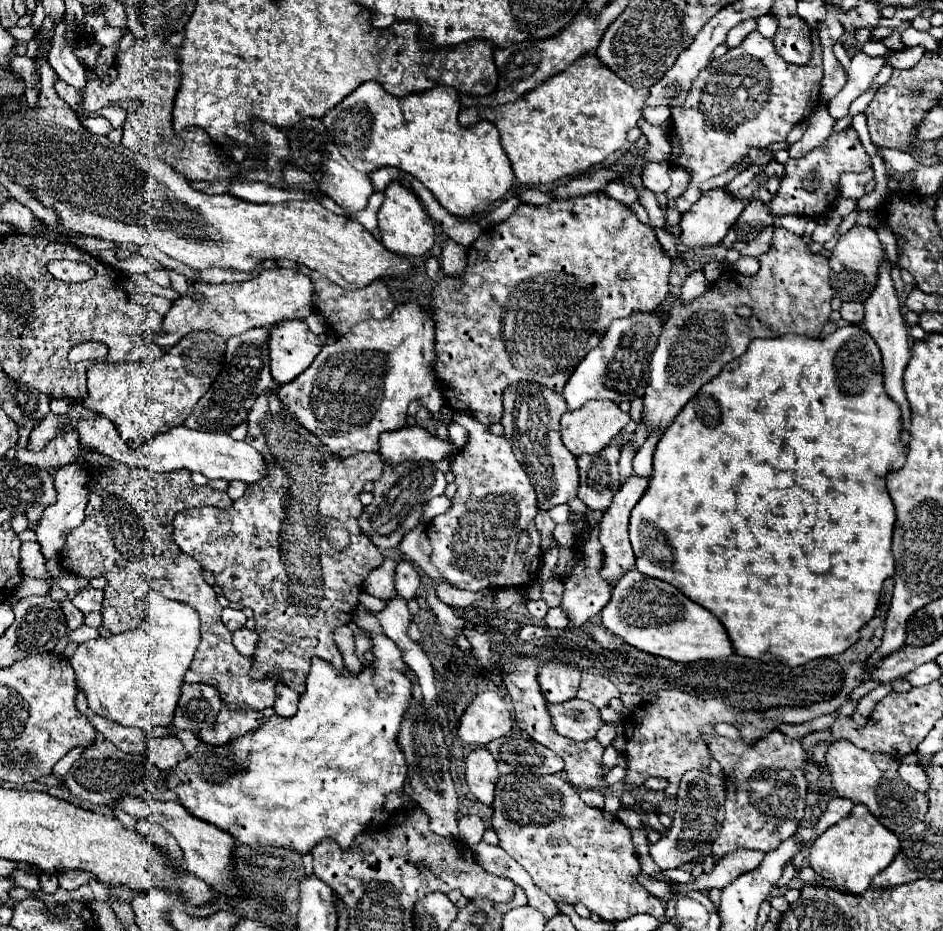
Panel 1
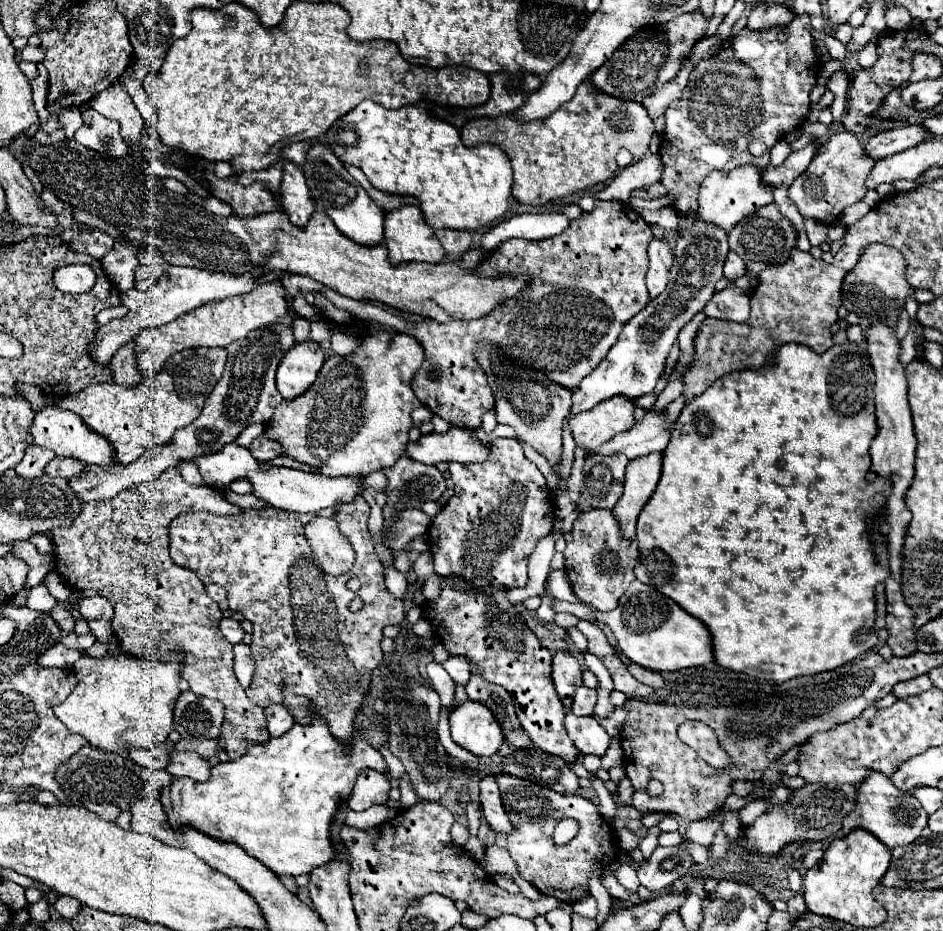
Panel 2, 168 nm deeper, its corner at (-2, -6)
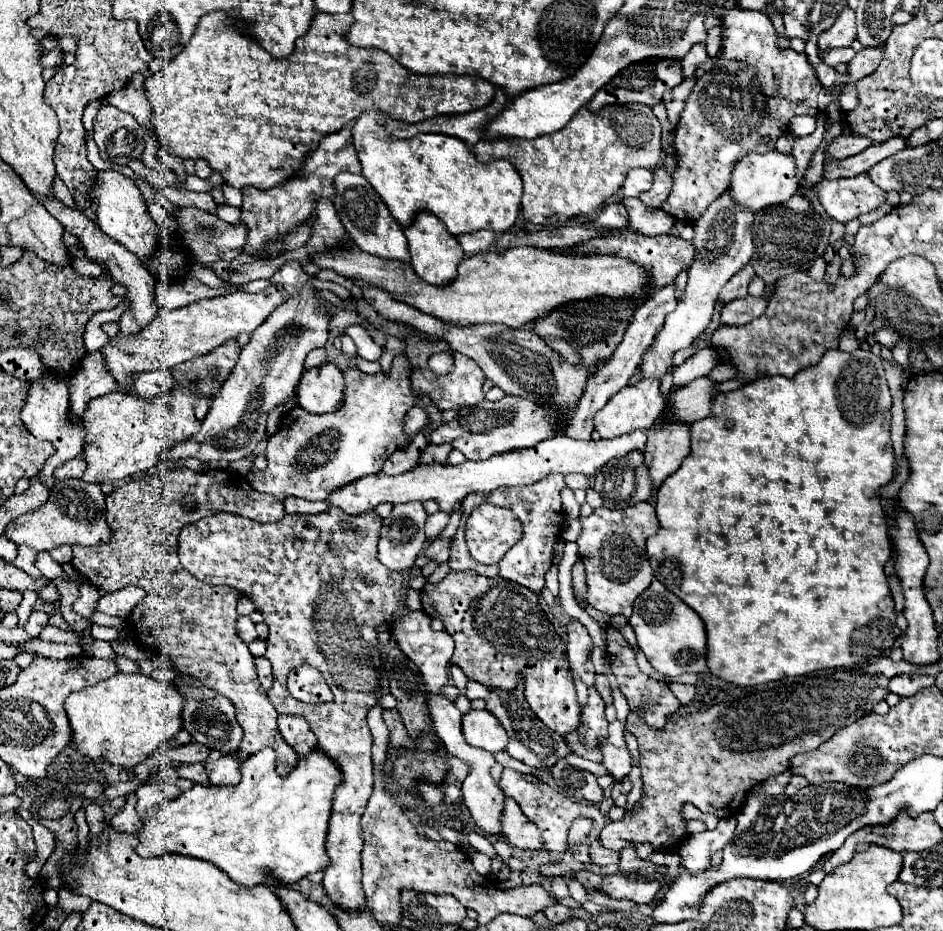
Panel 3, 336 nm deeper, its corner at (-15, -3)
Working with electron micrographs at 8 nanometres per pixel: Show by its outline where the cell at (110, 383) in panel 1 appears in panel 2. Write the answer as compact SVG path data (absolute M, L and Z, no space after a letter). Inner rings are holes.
M223 347L183 349L167 359L159 375L147 377L135 387L117 383L95 383L75 397L61 397L57 405L77 413L89 429L105 435L115 447L115 461L129 465L147 449L167 445L175 431L193 423L203 409L207 395L223 375L227 351Z

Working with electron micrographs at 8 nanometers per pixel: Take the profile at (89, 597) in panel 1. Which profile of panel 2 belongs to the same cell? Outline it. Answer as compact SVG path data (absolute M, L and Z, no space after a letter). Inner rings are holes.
M95 595L95 597L85 597L79 601L79 613L91 621L91 619L111 619L113 617L113 605L109 599Z

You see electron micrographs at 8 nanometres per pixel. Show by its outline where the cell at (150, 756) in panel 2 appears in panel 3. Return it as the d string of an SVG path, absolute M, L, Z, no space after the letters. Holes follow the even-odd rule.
M192 764L192 766L180 766L178 768L178 774L182 778L188 778L190 782L194 784L202 784L202 786L210 786L210 780L208 780L208 772L204 768L204 764Z

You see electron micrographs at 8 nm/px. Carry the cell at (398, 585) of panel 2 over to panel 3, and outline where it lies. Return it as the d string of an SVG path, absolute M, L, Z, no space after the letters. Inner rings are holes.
M420 502L396 504L392 508L392 514L382 522L382 528L380 528L378 560L394 572L410 572L416 556L422 552L424 542L426 542L424 522L426 522L426 512L424 512L424 506Z

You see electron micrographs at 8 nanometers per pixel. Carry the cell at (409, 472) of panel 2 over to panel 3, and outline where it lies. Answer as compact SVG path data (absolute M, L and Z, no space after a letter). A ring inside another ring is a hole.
M446 442L446 444L440 444L440 446L436 446L436 444L428 444L426 450L424 450L422 456L420 456L420 464L434 464L434 462L444 464L452 448L454 448L454 446L448 444L448 442Z

